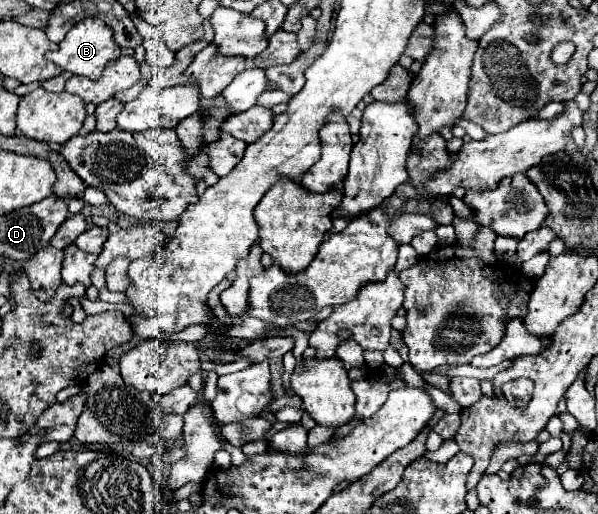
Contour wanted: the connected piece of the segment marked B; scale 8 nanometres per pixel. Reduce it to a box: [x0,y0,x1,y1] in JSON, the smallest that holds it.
[46,17,120,79]

